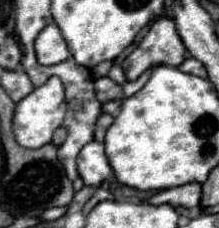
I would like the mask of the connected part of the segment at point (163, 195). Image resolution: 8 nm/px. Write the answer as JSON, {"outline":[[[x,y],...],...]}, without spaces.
{"outline":[[[198,182],[184,184],[178,188],[168,188],[152,196],[148,202],[150,204],[170,204],[170,206],[184,206],[184,208],[194,208],[200,206],[202,198],[202,186]]]}

